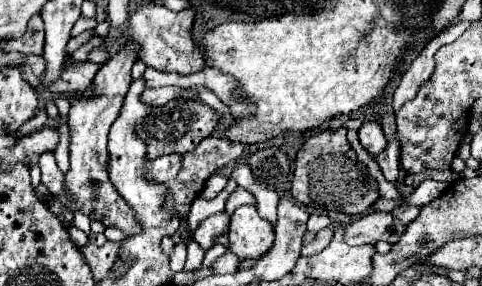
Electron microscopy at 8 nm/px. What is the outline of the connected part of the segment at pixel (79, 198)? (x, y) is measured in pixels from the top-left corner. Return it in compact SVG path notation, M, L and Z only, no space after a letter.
M128 45L120 49L94 77L94 95L78 97L72 101L68 127L70 127L70 171L66 173L66 193L58 199L68 209L80 209L84 215L88 215L92 221L100 221L106 227L116 227L124 231L126 235L132 235L132 231L138 231L138 223L134 219L132 209L124 203L124 199L116 193L108 179L108 149L106 139L112 123L116 121L116 115L120 113L120 107L124 103L124 95L130 87L130 69L136 61L136 47Z

